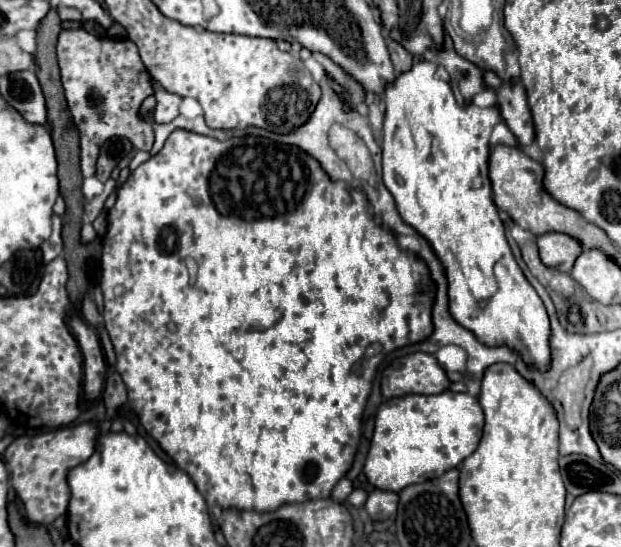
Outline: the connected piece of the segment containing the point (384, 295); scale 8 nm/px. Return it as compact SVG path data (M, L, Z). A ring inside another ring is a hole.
M175 130L159 154L129 174L127 182L117 190L117 200L109 208L107 220L109 226L101 256L104 324L117 356L115 369L127 386L129 404L141 418L139 422L147 434L193 478L209 506L223 510L277 510L283 504L329 498L335 484L353 464L361 414L377 366L391 350L421 342L433 330L431 306L435 300L435 284L427 264L399 250L395 234L373 222L363 192L353 190L345 182L331 182L319 162L297 146L283 146L255 136L219 142L195 132ZM167 228L173 228L173 244L169 244L169 252L163 252L159 236Z

